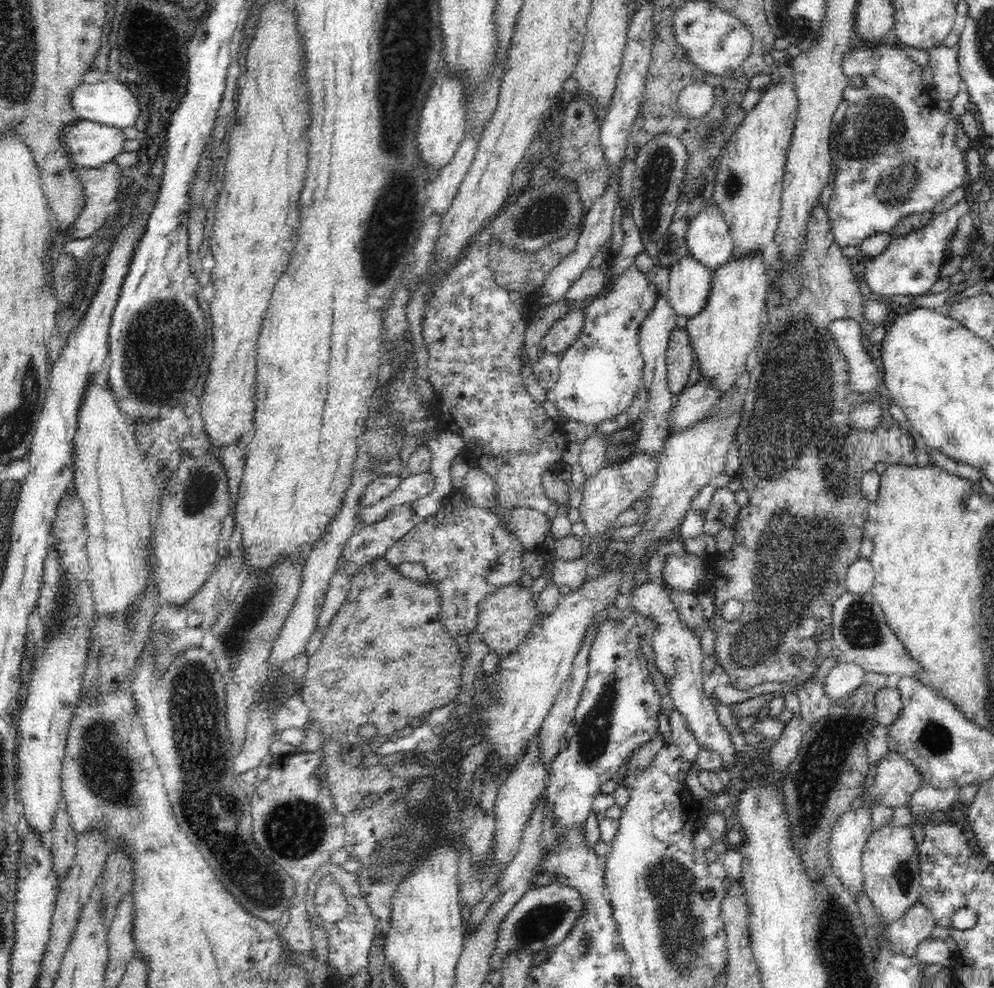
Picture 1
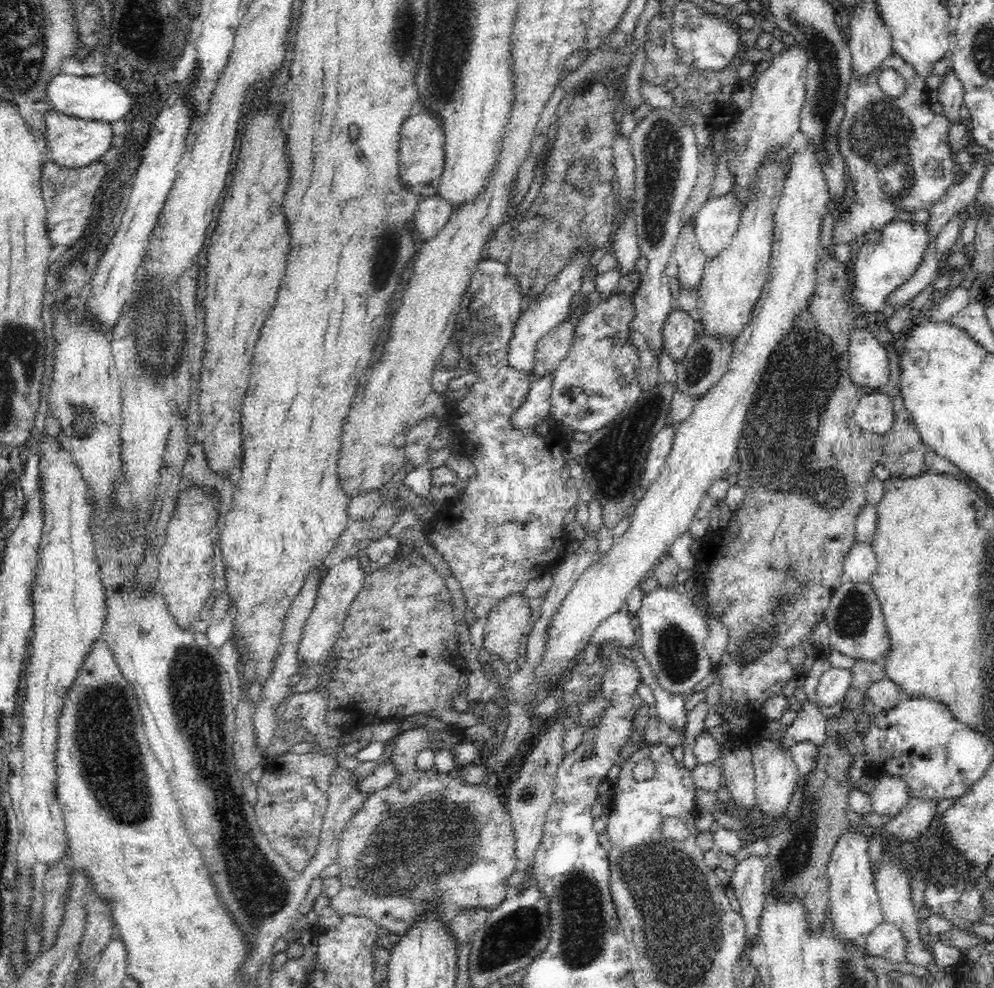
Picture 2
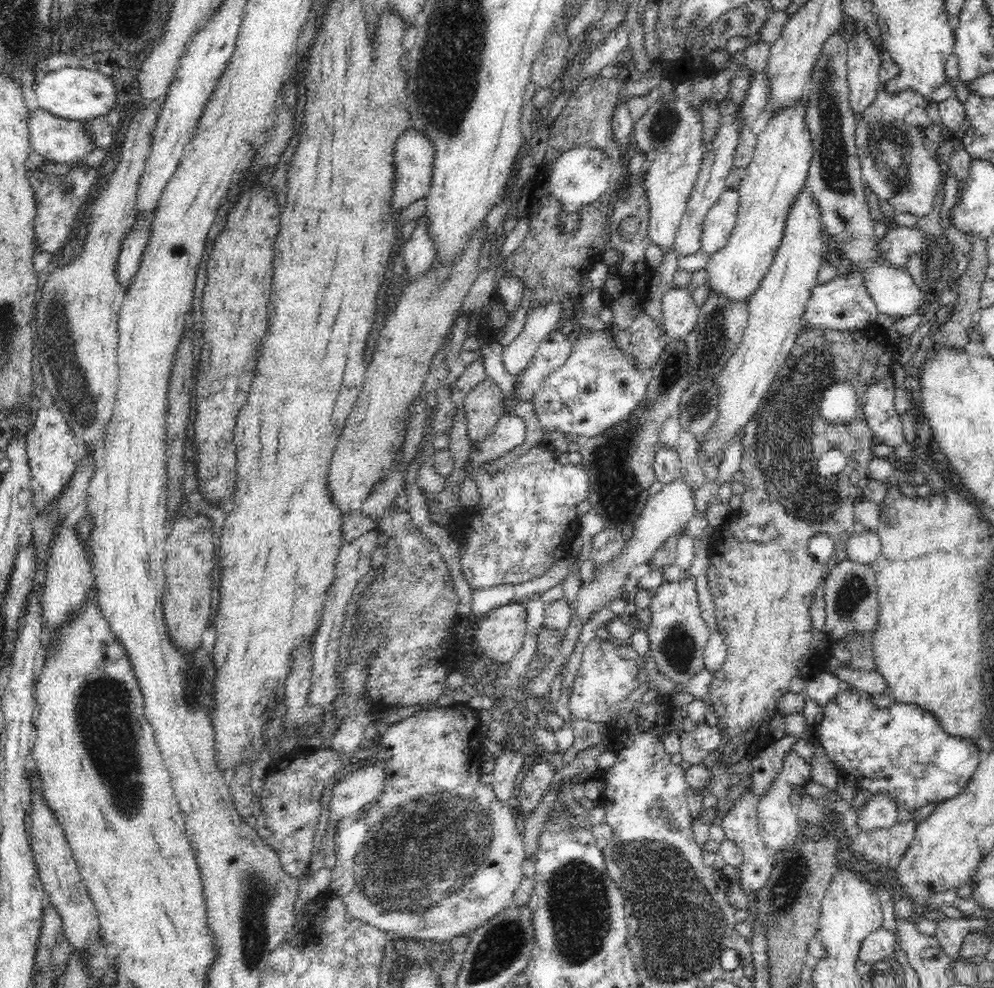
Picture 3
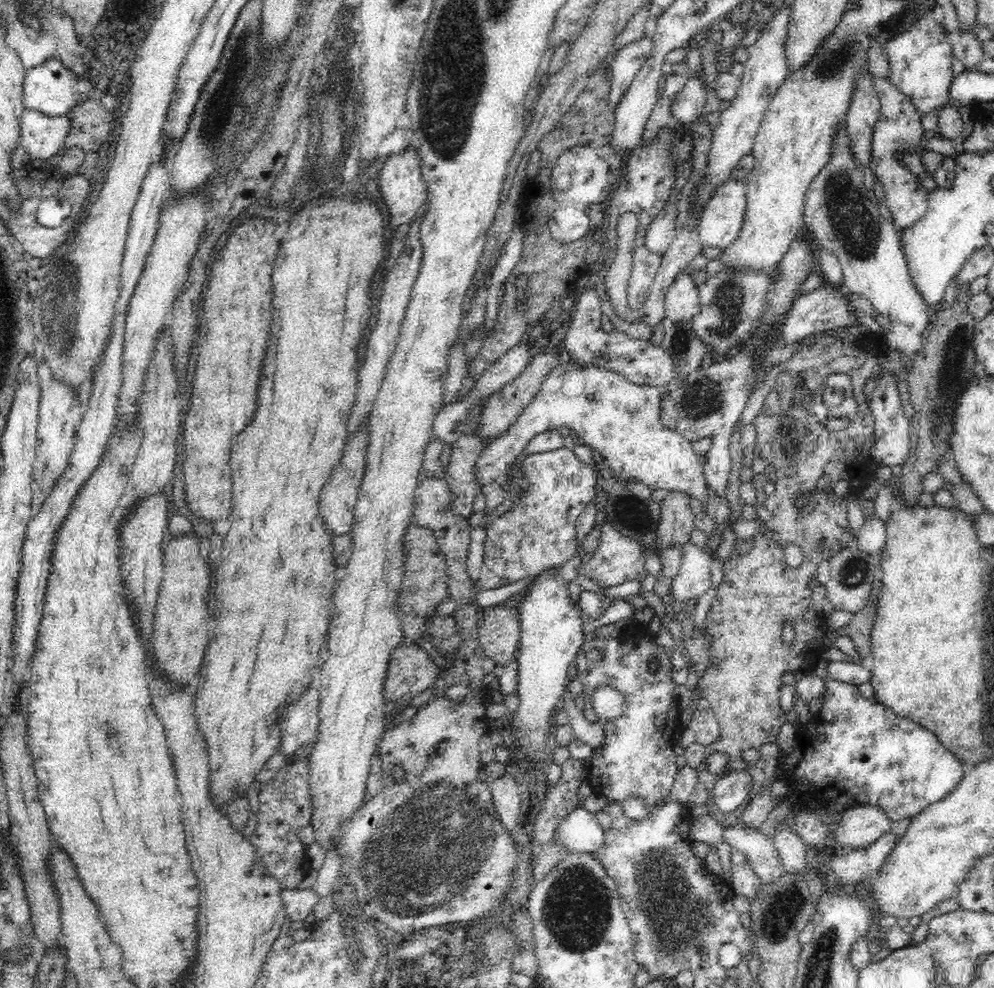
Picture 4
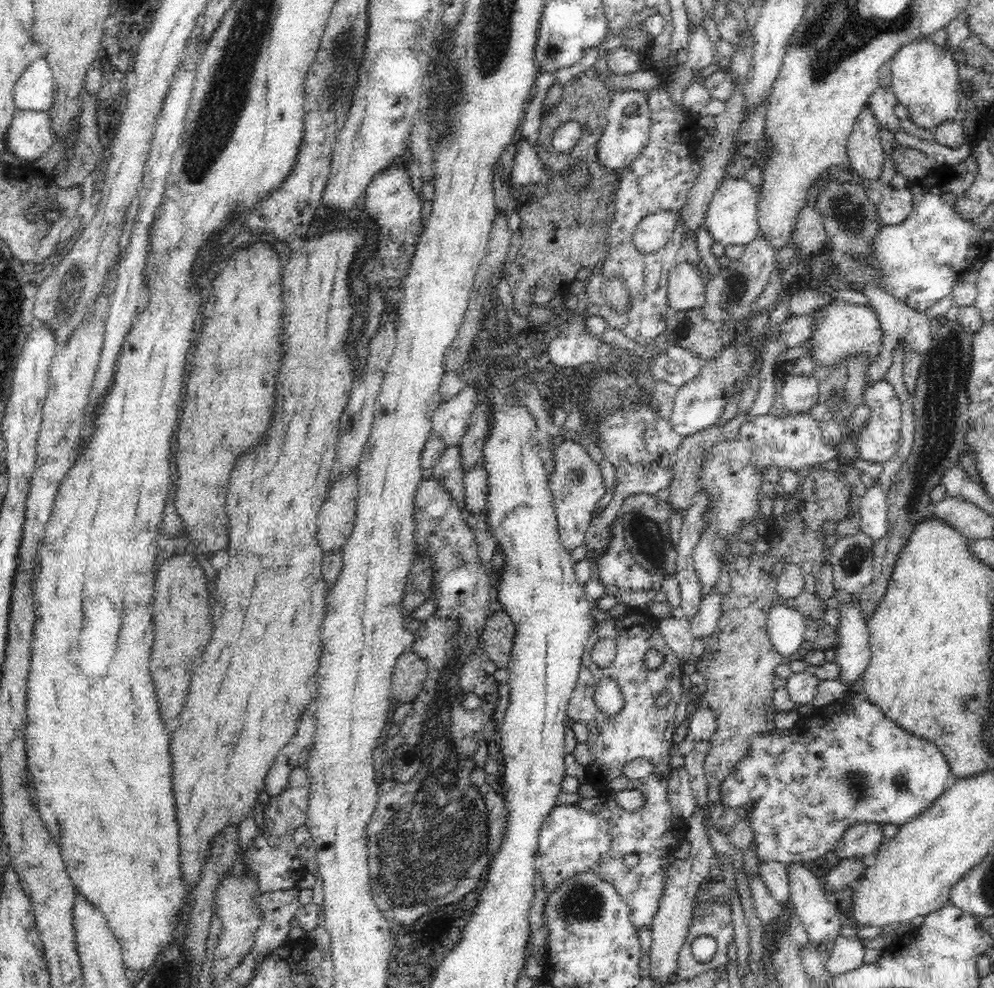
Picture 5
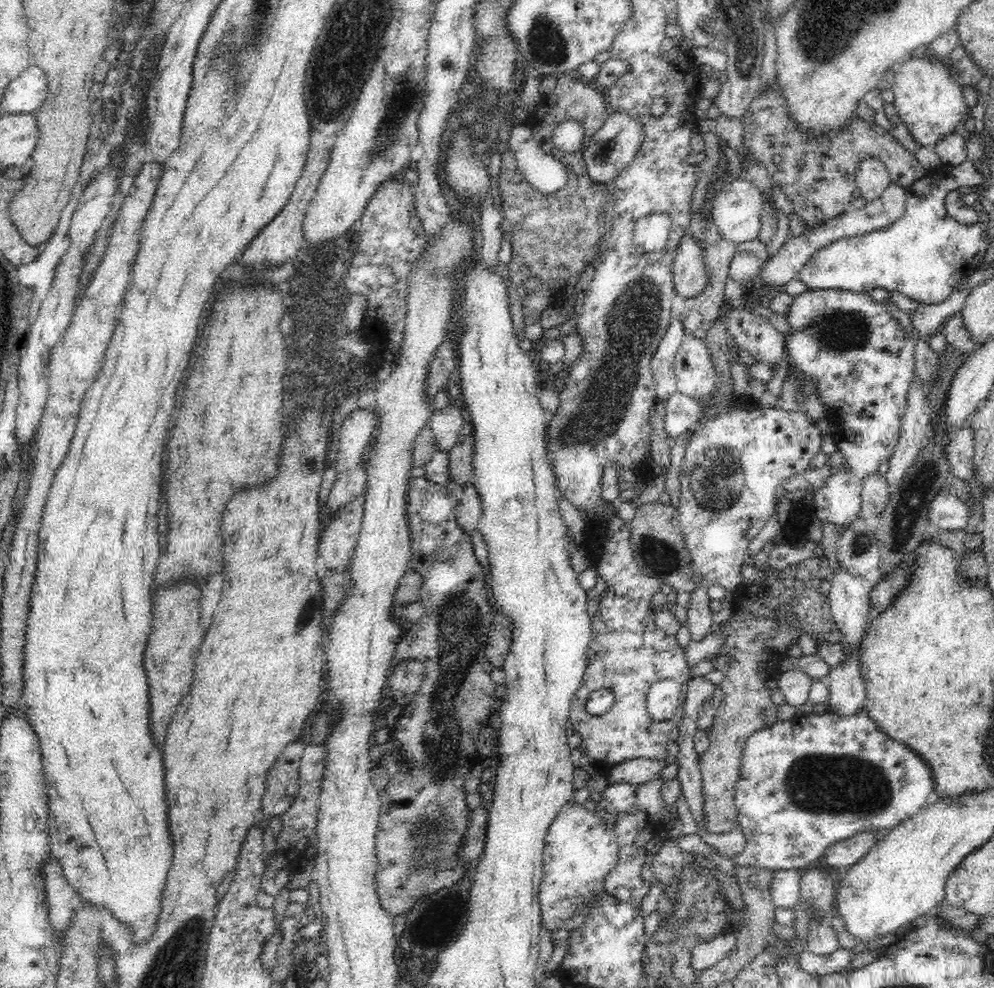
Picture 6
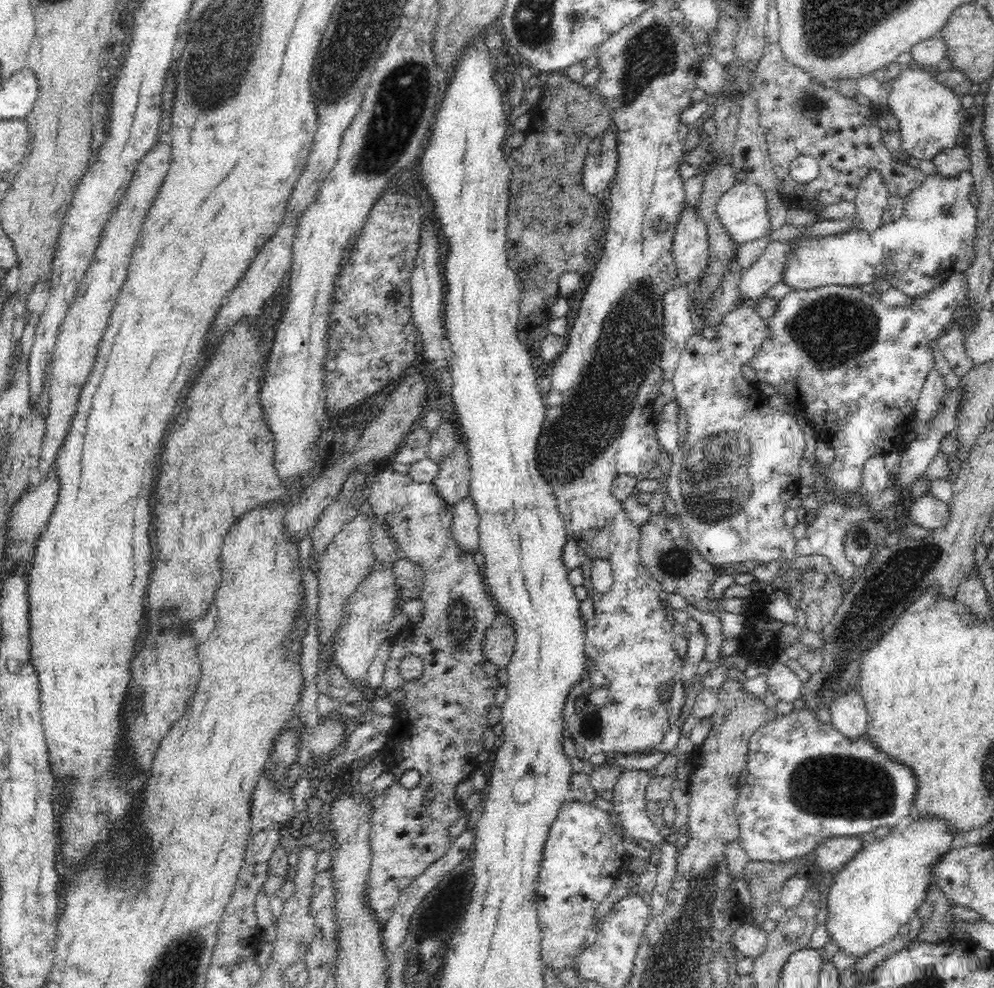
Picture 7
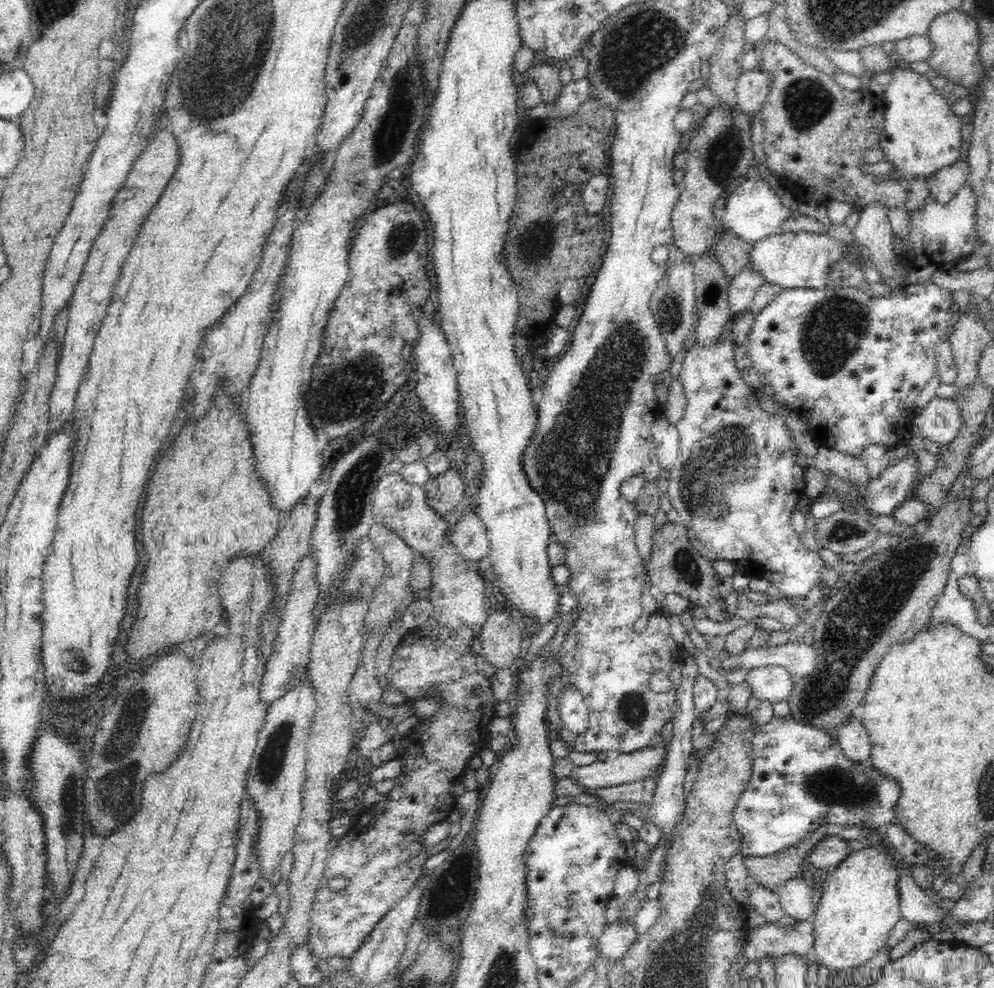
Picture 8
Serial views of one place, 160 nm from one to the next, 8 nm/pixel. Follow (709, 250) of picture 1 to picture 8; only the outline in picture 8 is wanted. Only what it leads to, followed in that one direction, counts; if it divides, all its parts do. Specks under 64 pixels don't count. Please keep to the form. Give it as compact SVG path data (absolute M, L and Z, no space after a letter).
M762 178L746 179L728 198L719 223L722 223L725 229L730 229L734 235L740 237L744 242L753 245L759 240L764 240L768 236L782 234L782 222L792 217L792 210L787 208L780 201L778 194Z

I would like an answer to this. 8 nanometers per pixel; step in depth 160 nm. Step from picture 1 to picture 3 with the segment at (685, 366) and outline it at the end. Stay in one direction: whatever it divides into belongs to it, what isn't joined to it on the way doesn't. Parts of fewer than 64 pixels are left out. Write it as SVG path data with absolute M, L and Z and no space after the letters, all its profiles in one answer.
M673 287L662 298L664 328L672 339L684 341L698 324L700 312L691 293L689 287Z

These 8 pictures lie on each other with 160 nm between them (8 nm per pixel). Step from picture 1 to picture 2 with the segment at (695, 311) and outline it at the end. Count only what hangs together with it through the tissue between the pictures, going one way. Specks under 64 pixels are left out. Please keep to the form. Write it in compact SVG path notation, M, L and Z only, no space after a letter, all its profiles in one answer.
M692 219L681 228L669 259L678 265L679 271L676 278L681 282L681 292L686 292L686 289L689 292L690 289L696 289L699 292L707 259L696 240L694 219Z

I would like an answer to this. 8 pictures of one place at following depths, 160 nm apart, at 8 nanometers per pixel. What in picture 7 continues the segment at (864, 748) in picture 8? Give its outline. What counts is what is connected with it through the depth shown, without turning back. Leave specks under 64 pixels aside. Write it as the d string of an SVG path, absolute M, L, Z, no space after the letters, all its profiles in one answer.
M852 686L852 690L838 694L829 708L833 727L848 740L856 740L867 732L867 710L858 686Z

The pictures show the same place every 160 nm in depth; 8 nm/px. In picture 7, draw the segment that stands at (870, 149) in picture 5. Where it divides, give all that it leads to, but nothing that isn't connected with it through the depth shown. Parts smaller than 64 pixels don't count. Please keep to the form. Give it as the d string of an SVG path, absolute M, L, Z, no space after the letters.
M868 170L868 174L860 180L858 185L858 192L855 198L855 224L856 229L851 231L828 235L823 237L812 237L809 239L798 239L792 246L791 251L787 254L785 267L783 268L783 282L788 285L793 290L810 290L821 288L824 286L830 285L840 285L840 286L850 286L859 288L864 285L869 285L870 283L876 282L876 280L888 280L892 287L900 290L904 295L910 298L920 298L920 296L926 296L928 292L932 292L936 286L944 284L946 280L952 276L955 272L965 271L973 261L974 258L974 237L977 231L977 205L973 199L973 174L970 170L964 170L956 174L956 176L942 176L938 172L935 174L930 174L926 176L926 180L916 188L912 190L908 196L903 198L903 212L900 215L900 218L895 221L890 221L886 224L882 223L882 212L886 210L888 206L888 198L890 196L885 180L882 178L882 175L877 170Z

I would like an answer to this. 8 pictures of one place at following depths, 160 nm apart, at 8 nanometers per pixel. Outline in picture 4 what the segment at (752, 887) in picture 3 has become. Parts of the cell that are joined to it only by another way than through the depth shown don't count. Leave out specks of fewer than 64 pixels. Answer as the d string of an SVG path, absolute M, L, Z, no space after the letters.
M736 822L736 824L732 824L732 826L728 827L729 828L723 830L725 841L734 851L741 851L748 857L748 861L750 861L754 873L758 875L758 879L760 879L762 884L768 885L782 876L784 869L780 855L778 855L779 852L772 840L768 840L764 834L761 834L760 828L750 829L749 827L746 829L741 822Z

